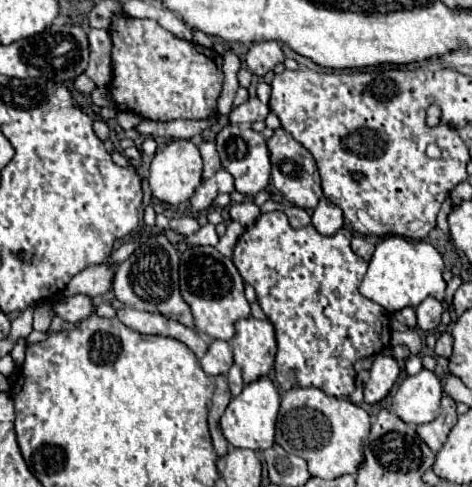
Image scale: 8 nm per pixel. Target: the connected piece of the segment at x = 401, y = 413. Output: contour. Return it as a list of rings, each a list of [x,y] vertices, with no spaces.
[[[421,370],[415,376],[407,376],[395,396],[393,412],[411,426],[427,424],[439,416],[441,400],[441,382],[431,370]]]

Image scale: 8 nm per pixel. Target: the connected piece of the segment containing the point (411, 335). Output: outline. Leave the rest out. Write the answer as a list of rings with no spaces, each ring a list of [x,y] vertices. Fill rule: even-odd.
[[[409,328],[403,332],[392,331],[390,344],[391,346],[406,345],[413,355],[419,354],[423,347],[419,334],[414,329]]]

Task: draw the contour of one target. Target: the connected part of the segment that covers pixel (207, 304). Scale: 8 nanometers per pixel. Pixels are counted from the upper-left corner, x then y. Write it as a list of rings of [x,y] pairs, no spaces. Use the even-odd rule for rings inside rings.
[[[187,246],[181,250],[179,290],[191,308],[195,330],[201,336],[229,342],[235,336],[235,322],[251,316],[239,270],[213,246]]]

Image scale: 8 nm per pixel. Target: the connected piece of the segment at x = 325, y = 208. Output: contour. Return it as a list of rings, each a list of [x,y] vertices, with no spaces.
[[[321,198],[317,208],[313,210],[311,216],[311,224],[325,236],[331,236],[333,232],[337,232],[343,226],[343,212],[341,208],[337,208],[333,202]]]

